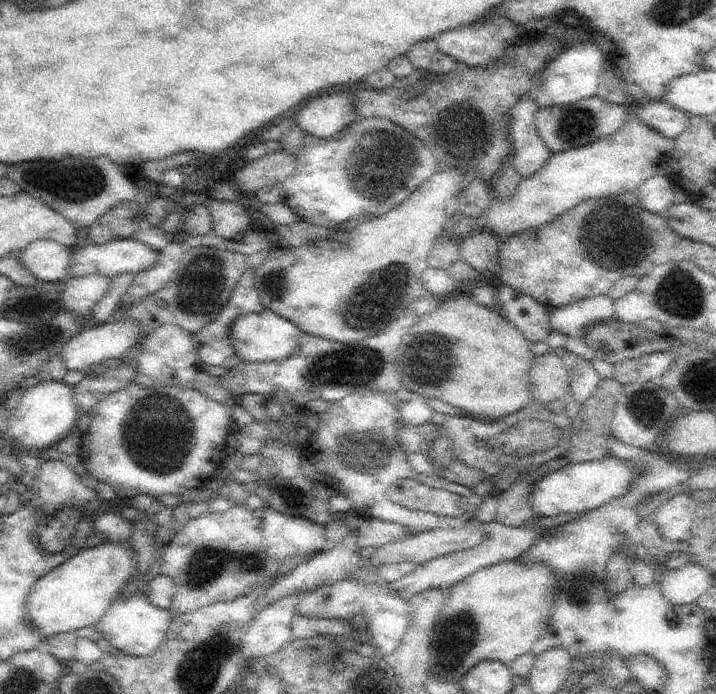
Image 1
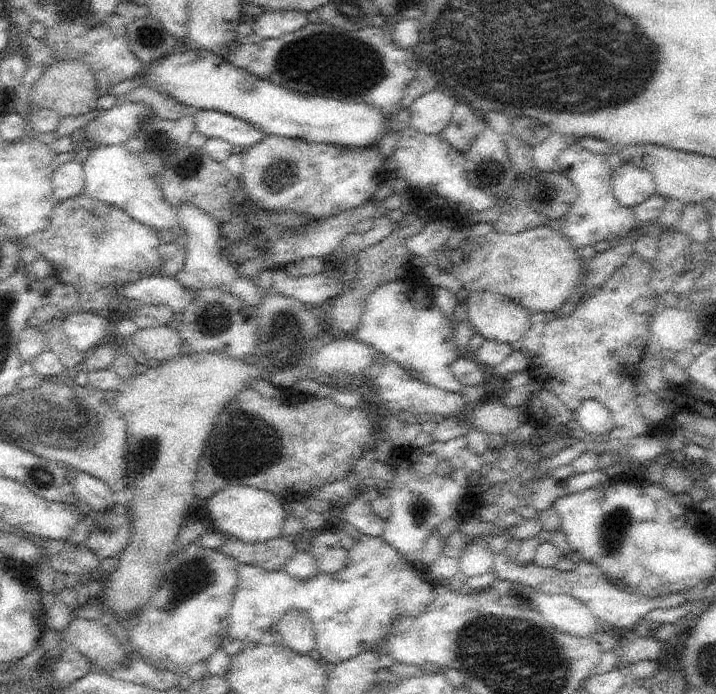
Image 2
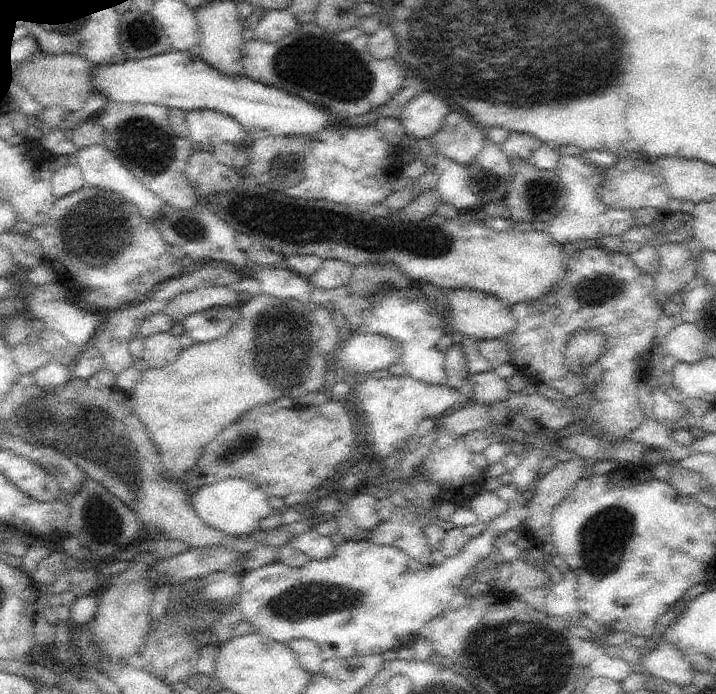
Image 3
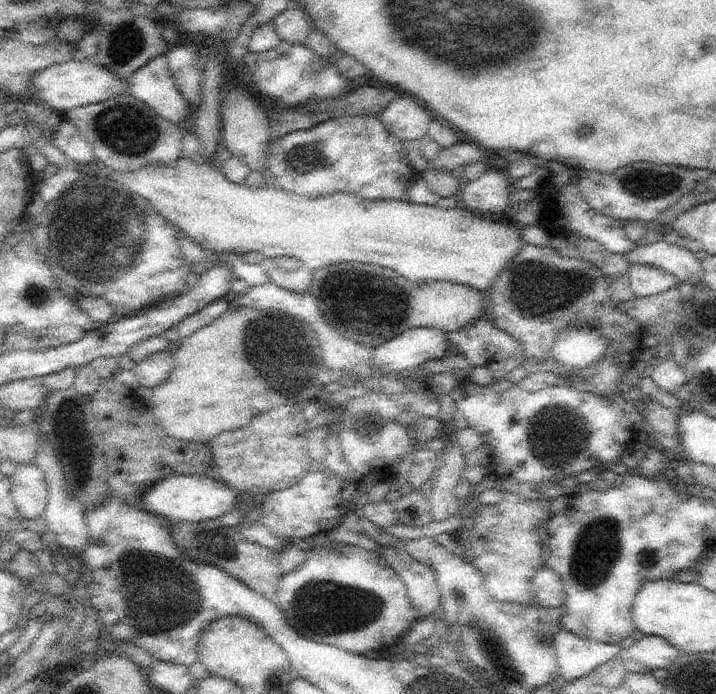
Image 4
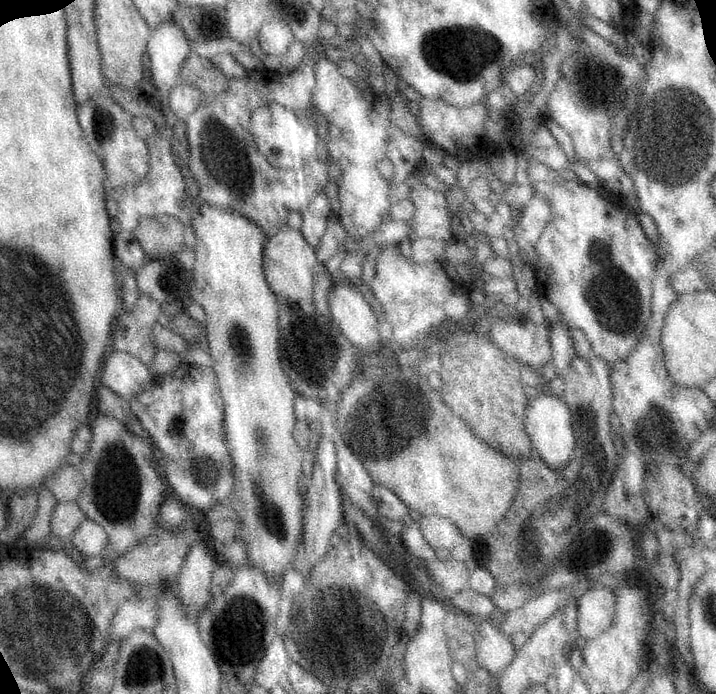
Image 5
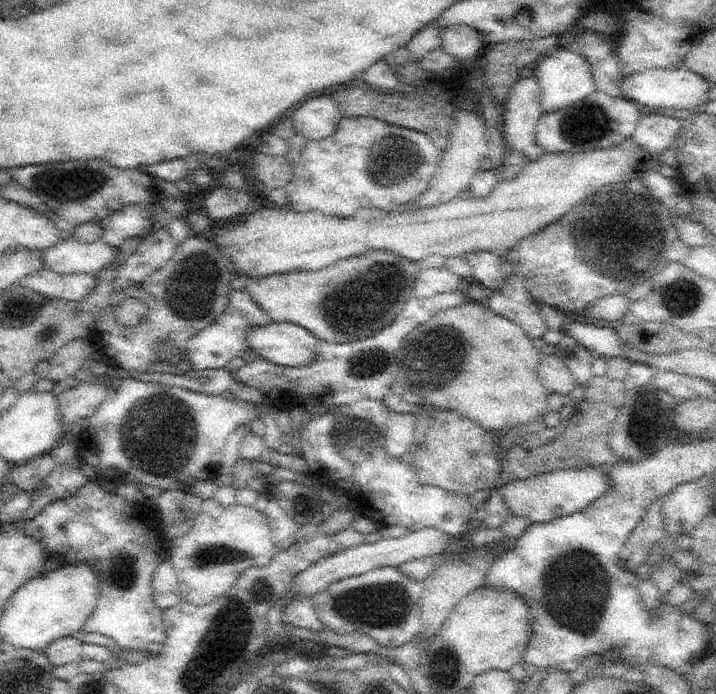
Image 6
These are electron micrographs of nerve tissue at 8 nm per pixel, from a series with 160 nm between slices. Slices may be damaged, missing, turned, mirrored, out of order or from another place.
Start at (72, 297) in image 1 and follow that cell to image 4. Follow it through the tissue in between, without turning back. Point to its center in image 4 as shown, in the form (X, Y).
(645, 281)

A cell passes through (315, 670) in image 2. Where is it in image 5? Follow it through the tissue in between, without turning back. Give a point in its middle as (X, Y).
(695, 326)

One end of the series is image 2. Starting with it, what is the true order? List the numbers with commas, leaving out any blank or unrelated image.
2, 3, 5, 4, 6, 1

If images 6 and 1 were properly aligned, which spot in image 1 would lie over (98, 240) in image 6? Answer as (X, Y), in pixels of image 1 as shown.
(98, 240)

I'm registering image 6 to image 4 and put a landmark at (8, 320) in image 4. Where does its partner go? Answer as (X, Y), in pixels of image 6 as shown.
(707, 320)

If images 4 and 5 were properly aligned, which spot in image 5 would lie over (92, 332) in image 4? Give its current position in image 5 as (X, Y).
(435, 602)

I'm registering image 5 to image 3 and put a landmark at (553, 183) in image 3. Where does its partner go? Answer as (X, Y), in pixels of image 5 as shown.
(137, 220)

